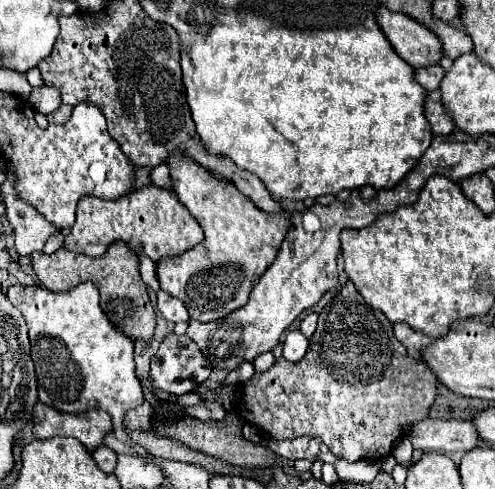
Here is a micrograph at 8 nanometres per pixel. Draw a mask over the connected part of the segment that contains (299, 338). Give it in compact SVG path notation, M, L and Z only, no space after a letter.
M291 330L285 338L285 348L283 348L283 356L291 362L297 362L305 356L309 348L309 340L299 332L299 330Z

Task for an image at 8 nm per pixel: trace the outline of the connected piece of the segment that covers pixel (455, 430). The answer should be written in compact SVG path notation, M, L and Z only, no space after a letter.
M433 420L417 422L409 436L415 450L437 452L467 452L477 446L479 434L469 420Z

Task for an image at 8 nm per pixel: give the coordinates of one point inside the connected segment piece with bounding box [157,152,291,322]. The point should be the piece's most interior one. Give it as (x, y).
(216, 277)

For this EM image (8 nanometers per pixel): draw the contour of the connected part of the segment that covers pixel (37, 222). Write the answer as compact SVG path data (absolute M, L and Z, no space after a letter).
M9 166L7 178L1 184L1 196L7 208L7 220L15 228L15 248L21 256L29 256L33 252L41 252L45 240L57 232L53 224L47 224L31 204L23 204L19 196L15 196L15 176Z

